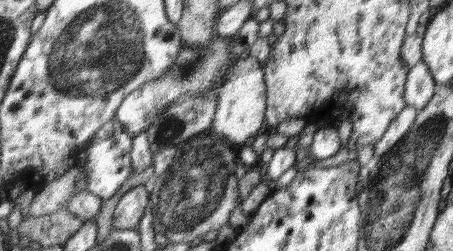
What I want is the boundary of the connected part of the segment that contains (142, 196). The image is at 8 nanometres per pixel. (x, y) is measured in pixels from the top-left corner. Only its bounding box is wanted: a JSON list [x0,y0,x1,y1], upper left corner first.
[112,184,149,230]

